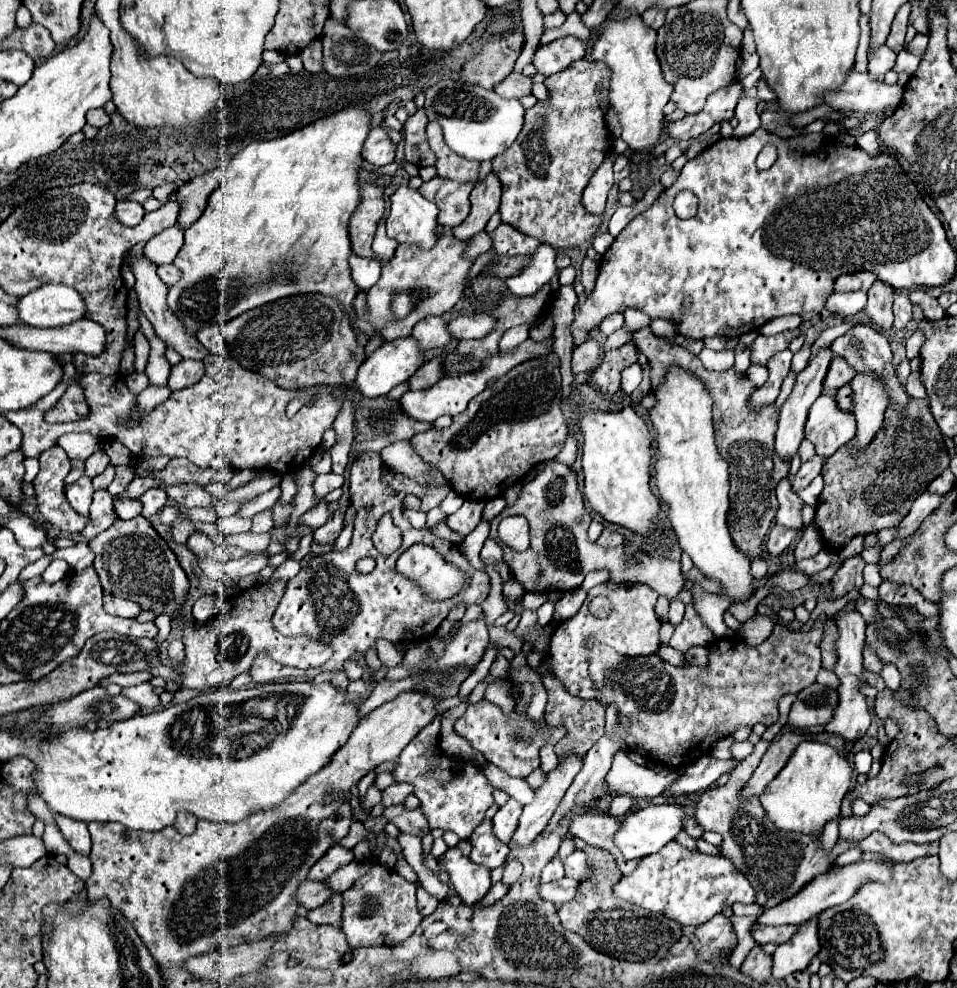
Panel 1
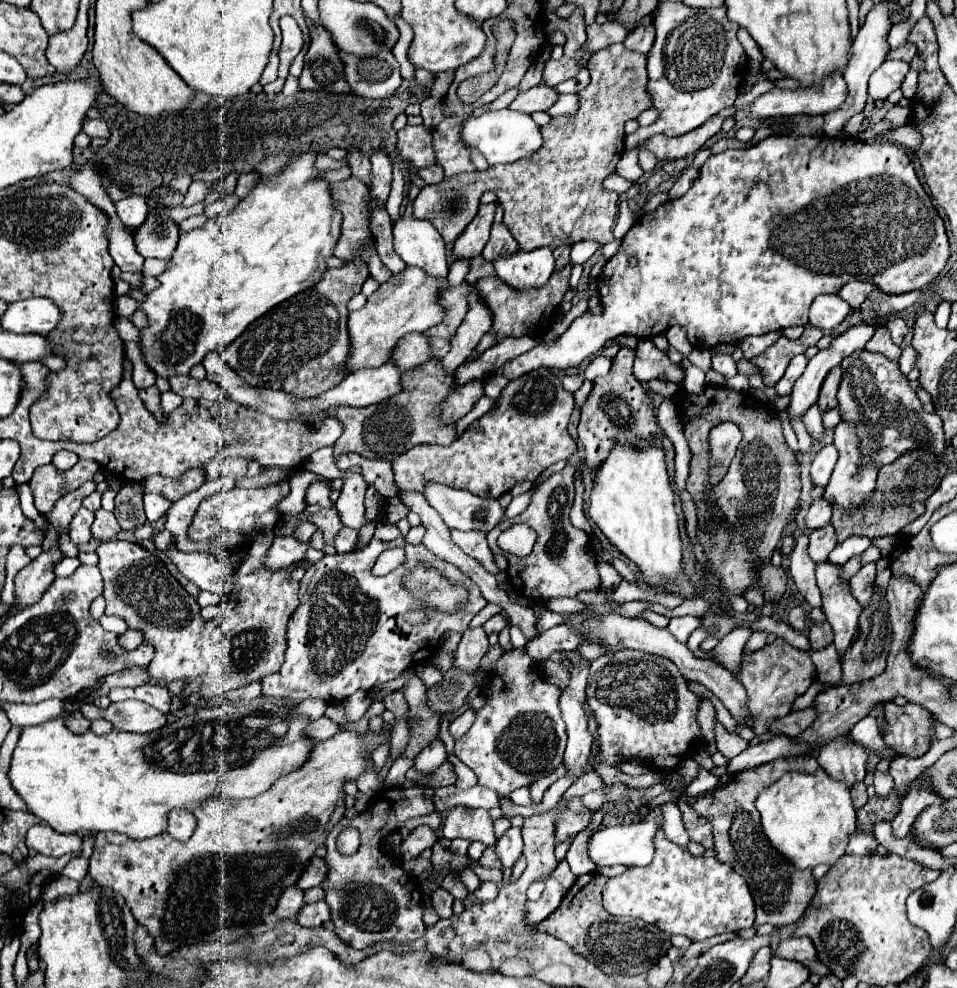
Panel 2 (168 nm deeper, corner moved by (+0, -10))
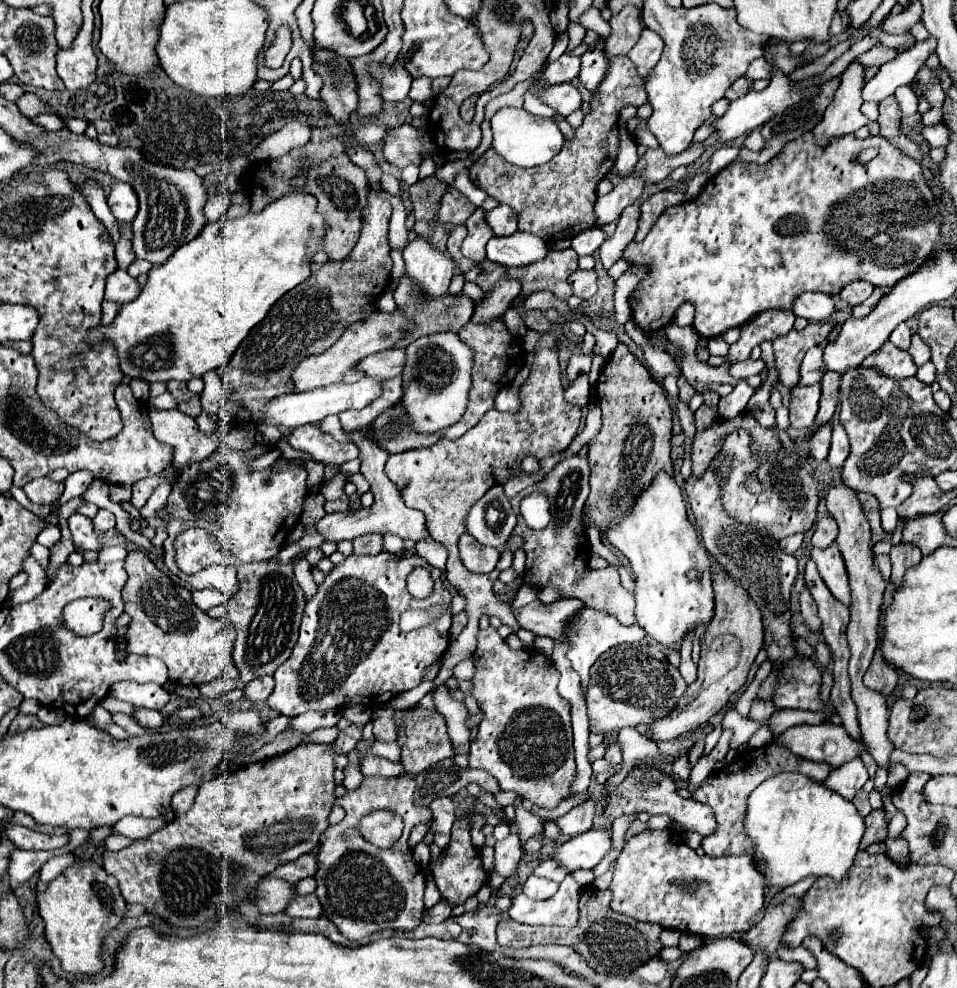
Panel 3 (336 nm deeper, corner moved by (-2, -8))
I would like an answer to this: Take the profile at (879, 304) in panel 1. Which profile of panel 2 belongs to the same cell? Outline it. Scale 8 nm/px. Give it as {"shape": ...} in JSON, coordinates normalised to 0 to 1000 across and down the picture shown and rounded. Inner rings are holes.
{"shape":[[[920,328],[920,330],[915,332],[915,336],[913,336],[911,344],[907,344],[905,352],[907,352],[909,356],[920,356],[920,358],[924,358],[924,360],[928,360],[930,364],[938,364],[938,362],[940,362],[940,352],[938,352],[936,348],[932,348],[930,336],[928,336],[928,332],[926,332],[924,328]]]}

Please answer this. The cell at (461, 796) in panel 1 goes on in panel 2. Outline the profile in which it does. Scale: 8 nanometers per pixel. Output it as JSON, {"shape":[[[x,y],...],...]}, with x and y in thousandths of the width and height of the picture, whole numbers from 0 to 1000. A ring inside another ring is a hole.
{"shape":[[[474,816],[468,820],[464,834],[462,834],[462,848],[474,850],[499,850],[508,856],[518,854],[518,846],[514,842],[514,828],[510,820],[504,818],[487,818],[487,816]]]}

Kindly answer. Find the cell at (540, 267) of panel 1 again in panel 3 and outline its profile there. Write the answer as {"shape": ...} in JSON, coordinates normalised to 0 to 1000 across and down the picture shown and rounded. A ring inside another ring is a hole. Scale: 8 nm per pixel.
{"shape":[[[539,233],[533,239],[514,239],[508,249],[510,261],[525,269],[552,269],[571,261],[571,245],[554,235]]]}

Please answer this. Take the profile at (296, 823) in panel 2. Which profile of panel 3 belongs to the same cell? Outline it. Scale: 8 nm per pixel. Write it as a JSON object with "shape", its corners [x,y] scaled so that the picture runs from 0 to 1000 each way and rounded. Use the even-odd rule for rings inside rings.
{"shape":[[[371,733],[357,739],[349,759],[345,759],[345,753],[313,753],[295,765],[228,783],[226,789],[209,796],[201,818],[190,828],[182,828],[169,840],[140,850],[130,860],[111,860],[109,881],[125,893],[125,903],[132,913],[144,913],[182,937],[211,939],[224,935],[234,925],[247,925],[247,915],[261,911],[268,895],[288,877],[305,872],[332,856],[349,816],[349,767],[357,763],[357,755],[369,759],[378,747],[378,740]]]}

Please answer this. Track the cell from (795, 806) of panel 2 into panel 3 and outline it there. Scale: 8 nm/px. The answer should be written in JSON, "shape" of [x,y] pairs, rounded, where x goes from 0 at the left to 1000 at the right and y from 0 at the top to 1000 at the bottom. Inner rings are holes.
{"shape":[[[819,781],[796,791],[784,806],[777,826],[777,842],[788,852],[790,868],[798,872],[803,909],[838,889],[867,887],[878,893],[897,862],[903,844],[903,828],[894,816],[871,804],[857,791],[830,781]]]}

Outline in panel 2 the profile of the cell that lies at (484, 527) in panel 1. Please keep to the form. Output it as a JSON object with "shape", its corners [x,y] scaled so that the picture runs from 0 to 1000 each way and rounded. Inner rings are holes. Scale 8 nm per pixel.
{"shape":[[[552,497],[548,500],[544,500],[543,502],[539,502],[535,505],[534,509],[532,510],[531,514],[528,517],[528,521],[525,525],[533,525],[536,524],[542,520],[544,520],[552,510],[554,509],[555,504],[555,498]]]}

